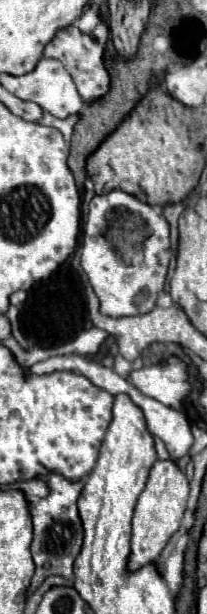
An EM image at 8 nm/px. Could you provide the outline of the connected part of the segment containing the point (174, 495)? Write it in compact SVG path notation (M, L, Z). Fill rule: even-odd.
M157 460L149 472L147 486L139 494L135 514L133 514L133 536L131 536L131 554L127 560L127 570L135 572L145 564L151 564L159 558L167 540L179 530L185 506L189 496L189 482L185 474L171 460Z

